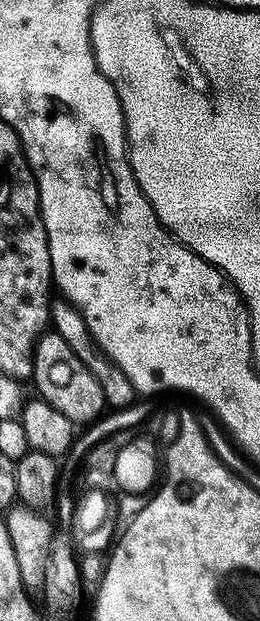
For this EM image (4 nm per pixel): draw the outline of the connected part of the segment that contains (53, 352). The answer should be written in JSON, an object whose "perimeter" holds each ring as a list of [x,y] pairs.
{"perimeter":[[[46,333],[37,340],[33,349],[33,374],[31,383],[37,386],[36,394],[55,409],[63,413],[63,417],[70,419],[74,425],[89,425],[100,419],[107,404],[103,397],[103,389],[99,389],[99,381],[79,361],[79,357],[55,333]]]}

